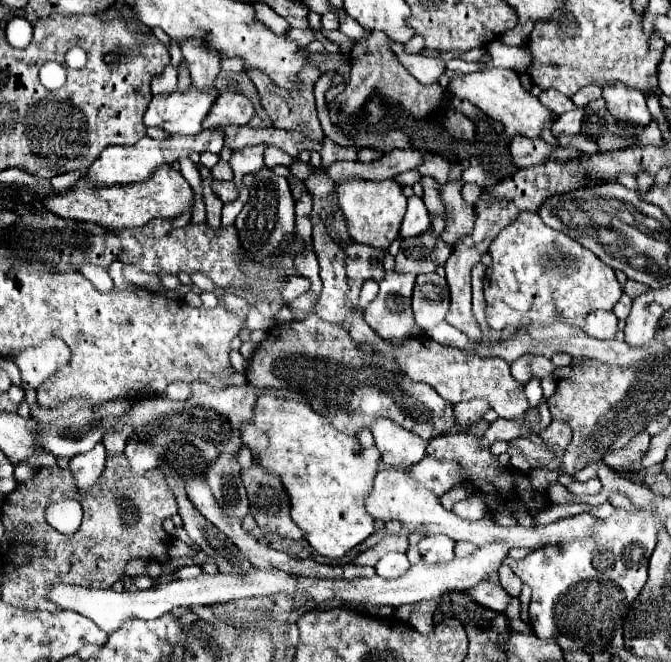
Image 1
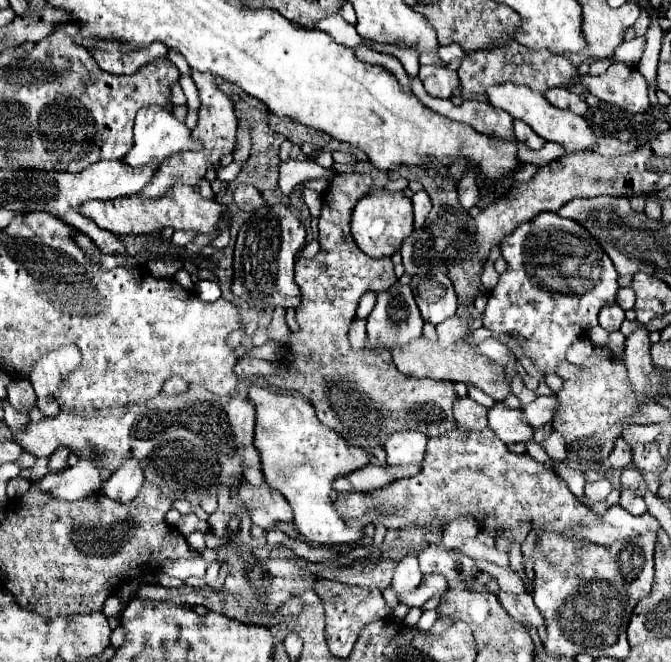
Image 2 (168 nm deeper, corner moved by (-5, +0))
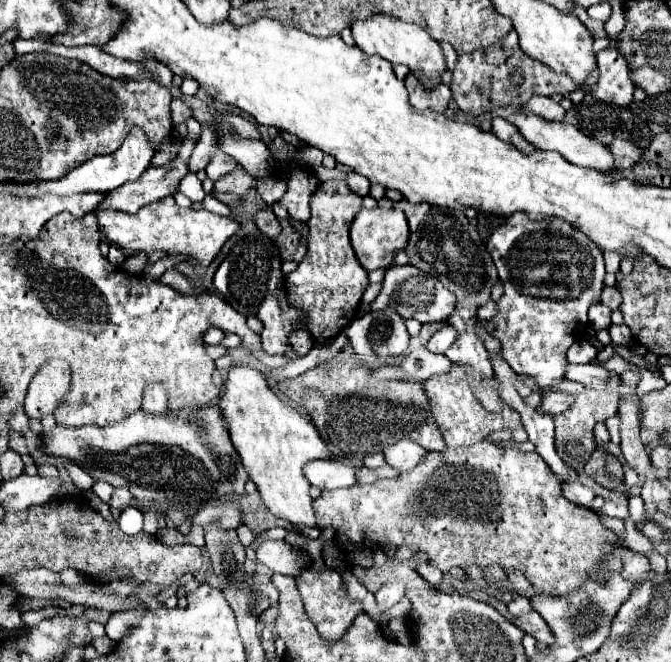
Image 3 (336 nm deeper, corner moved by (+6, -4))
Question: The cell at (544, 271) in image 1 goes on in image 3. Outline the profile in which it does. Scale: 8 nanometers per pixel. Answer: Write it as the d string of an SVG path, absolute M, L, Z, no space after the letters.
M513 213L487 241L487 251L499 271L499 279L505 287L503 297L497 301L497 315L489 319L495 337L501 343L501 355L519 377L531 377L539 387L551 387L563 379L567 349L583 337L587 327L587 309L599 303L603 291L605 263L603 251L577 227L565 219L529 219L525 213Z

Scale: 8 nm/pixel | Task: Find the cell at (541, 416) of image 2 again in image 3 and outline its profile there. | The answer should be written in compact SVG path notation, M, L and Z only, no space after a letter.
M551 391L551 393L545 393L543 401L541 401L541 409L543 413L549 413L549 415L559 415L561 411L565 411L569 407L569 403L573 403L573 397L569 393L559 393L559 391Z

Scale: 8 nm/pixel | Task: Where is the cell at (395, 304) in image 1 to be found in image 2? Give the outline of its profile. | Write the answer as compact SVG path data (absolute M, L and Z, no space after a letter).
M400 283L392 285L384 293L378 293L378 303L366 321L368 321L370 349L392 349L410 343L412 339L418 339L422 335L422 325L424 325L410 285L400 285Z

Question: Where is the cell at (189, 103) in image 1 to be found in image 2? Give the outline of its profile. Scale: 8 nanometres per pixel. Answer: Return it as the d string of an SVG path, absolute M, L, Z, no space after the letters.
M150 105L138 111L134 125L134 147L128 151L126 157L122 157L122 161L132 169L140 169L154 163L160 165L176 151L198 151L198 149L200 149L200 141L192 139L192 131L182 121L178 121L172 111Z

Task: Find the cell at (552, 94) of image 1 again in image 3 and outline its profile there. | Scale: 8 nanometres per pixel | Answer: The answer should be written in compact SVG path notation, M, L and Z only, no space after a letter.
M535 95L527 101L525 105L531 113L543 117L543 119L549 119L549 121L561 121L563 115L565 115L565 109L555 103L551 97L543 97L543 95Z

